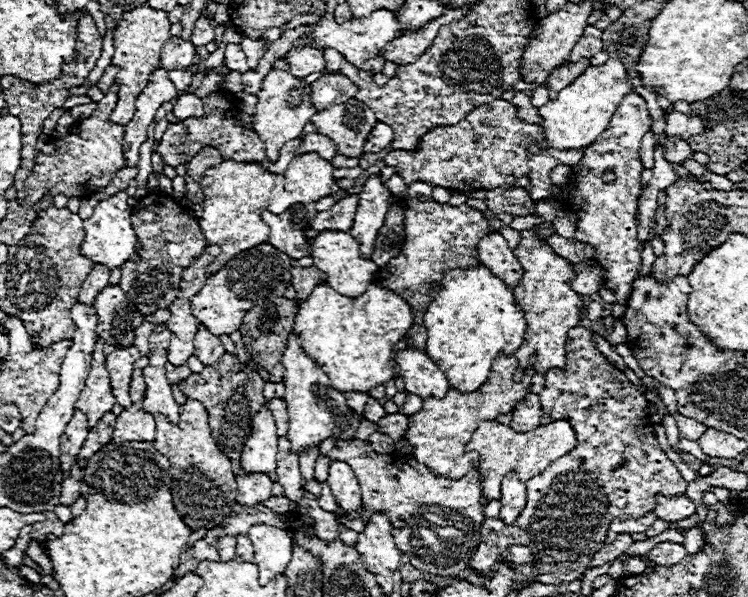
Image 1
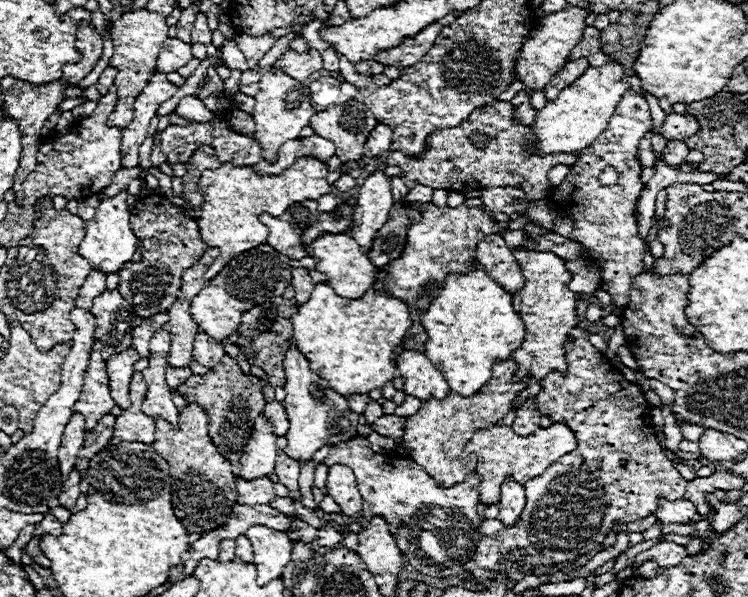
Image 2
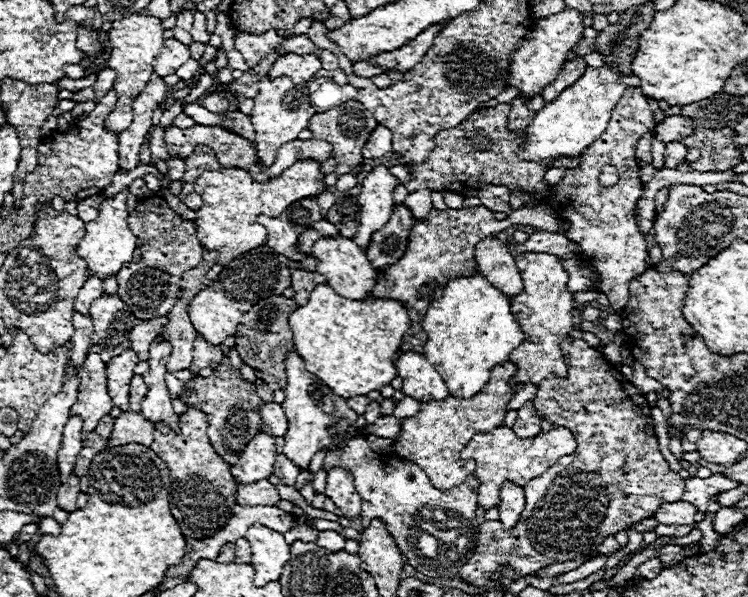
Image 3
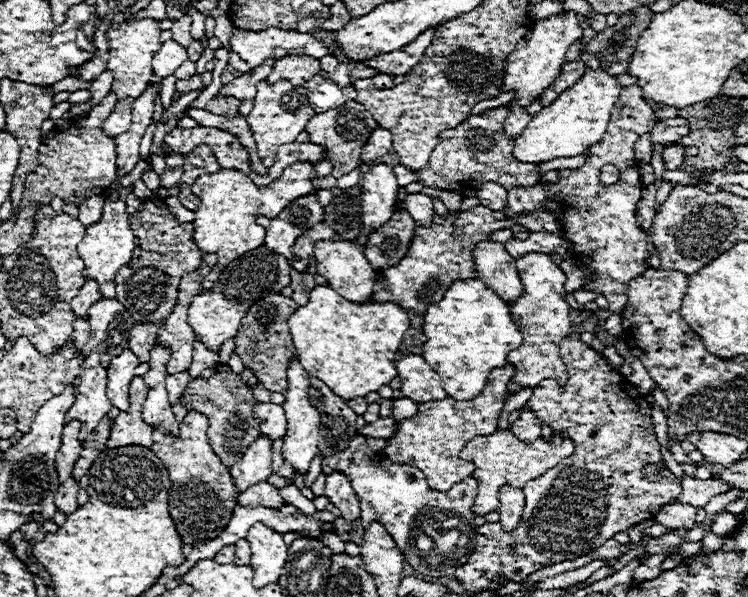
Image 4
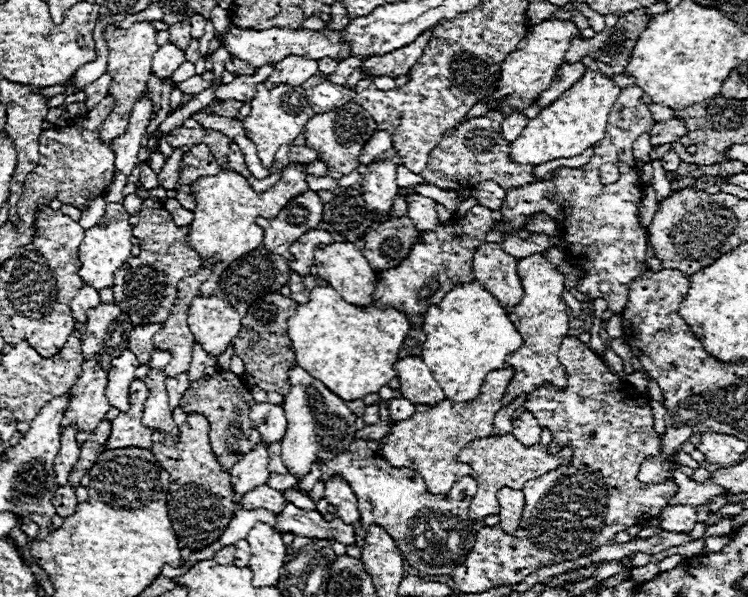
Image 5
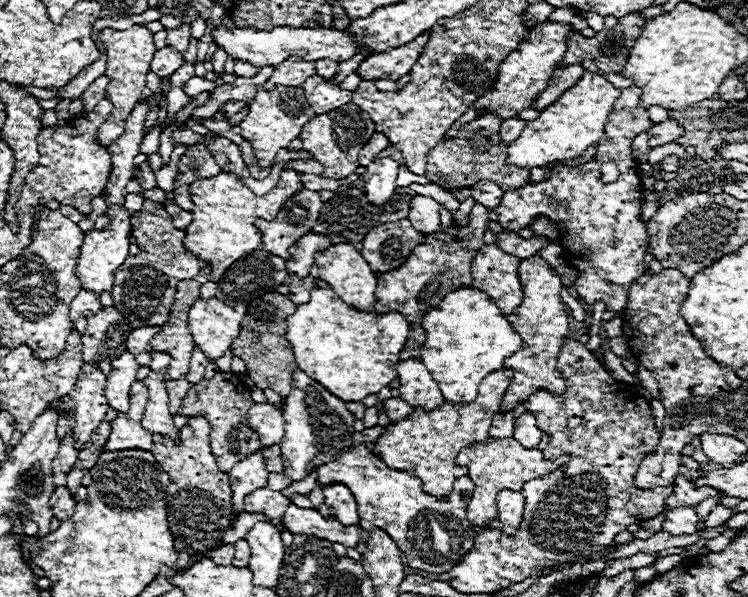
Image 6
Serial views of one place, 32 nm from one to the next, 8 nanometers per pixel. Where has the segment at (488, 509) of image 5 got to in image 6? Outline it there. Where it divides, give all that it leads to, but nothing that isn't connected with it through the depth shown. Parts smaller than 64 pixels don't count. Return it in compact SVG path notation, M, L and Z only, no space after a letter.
M514 438L486 440L482 444L472 444L472 448L464 448L456 456L456 464L458 466L466 466L468 468L468 476L474 482L472 500L470 500L468 512L466 512L468 522L472 526L486 528L486 524L498 516L498 512L496 512L496 494L498 492L502 492L502 490L520 492L522 486L528 480L542 478L542 476L558 470L564 462L566 462L566 456L562 456L562 458L558 458L554 462L544 460L542 458L542 450L538 450L538 448L524 448Z

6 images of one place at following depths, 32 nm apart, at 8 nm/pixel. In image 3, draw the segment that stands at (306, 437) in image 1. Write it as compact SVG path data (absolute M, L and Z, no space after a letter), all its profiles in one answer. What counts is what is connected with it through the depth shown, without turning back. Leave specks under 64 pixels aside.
M292 352L286 362L286 378L286 400L282 402L282 408L288 418L288 432L284 436L286 444L282 454L298 468L308 468L318 450L342 448L346 440L358 436L358 414L346 404L346 400L342 400L342 396L336 396L320 378L310 374L296 352Z

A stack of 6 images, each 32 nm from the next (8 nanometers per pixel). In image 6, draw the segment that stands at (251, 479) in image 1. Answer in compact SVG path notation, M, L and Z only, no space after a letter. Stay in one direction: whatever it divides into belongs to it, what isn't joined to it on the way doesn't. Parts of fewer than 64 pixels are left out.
M258 488L250 496L246 496L246 512L264 514L274 524L274 528L278 528L278 532L282 532L282 540L284 540L286 548L294 540L294 534L282 526L282 518L284 518L288 504L290 504L288 498L284 498L280 492L268 490L268 488Z

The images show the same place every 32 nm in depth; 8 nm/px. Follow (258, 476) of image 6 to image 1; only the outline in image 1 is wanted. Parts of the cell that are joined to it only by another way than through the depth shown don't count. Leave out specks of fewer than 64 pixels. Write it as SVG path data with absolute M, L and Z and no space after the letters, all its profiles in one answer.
M264 404L254 418L252 434L242 450L238 466L246 474L270 474L276 468L276 454L278 454L276 424L270 416L270 410Z

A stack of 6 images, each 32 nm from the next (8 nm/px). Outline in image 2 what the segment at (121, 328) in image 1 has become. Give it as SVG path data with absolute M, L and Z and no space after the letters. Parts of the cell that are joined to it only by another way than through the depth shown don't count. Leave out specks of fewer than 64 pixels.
M106 290L102 296L98 296L90 312L96 318L94 340L102 342L104 360L132 346L132 330L142 324L142 318L134 316L134 310L130 310L130 304L122 300L118 290Z

